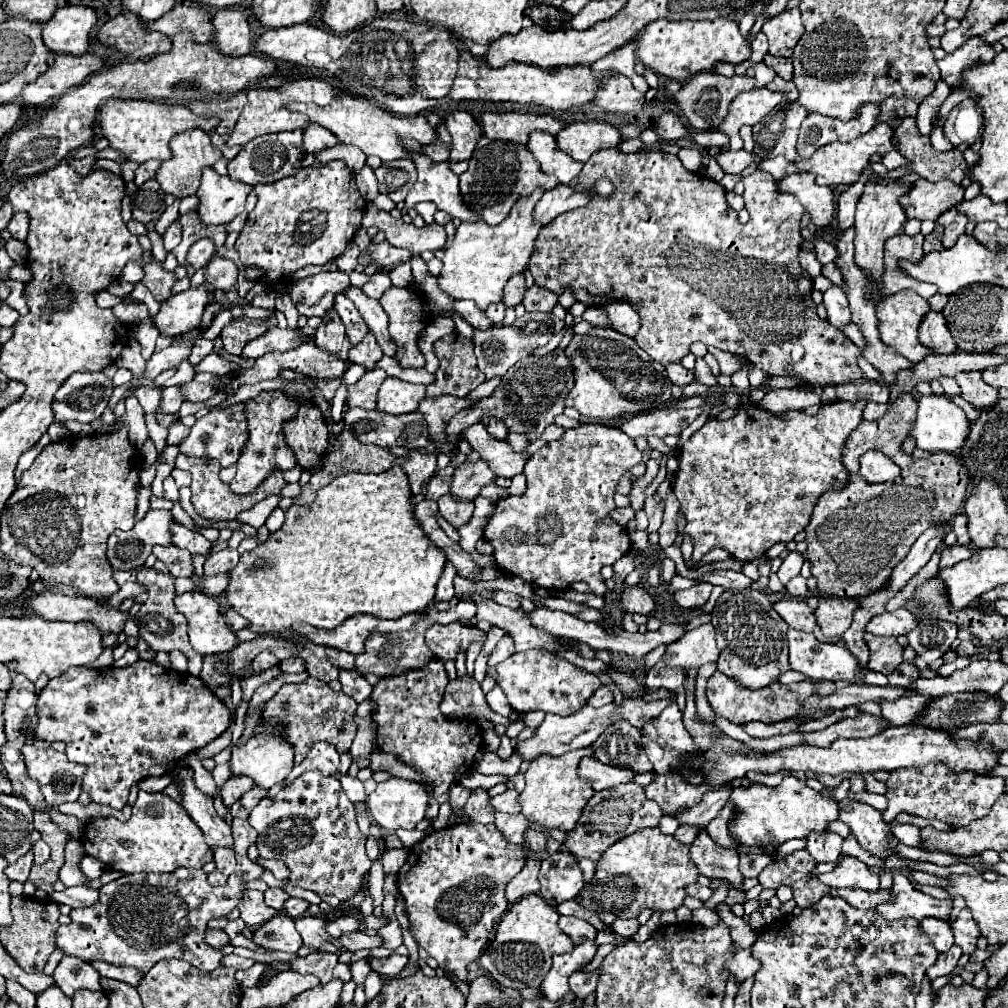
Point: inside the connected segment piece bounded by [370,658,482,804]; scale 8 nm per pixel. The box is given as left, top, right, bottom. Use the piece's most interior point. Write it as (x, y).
(409, 725)

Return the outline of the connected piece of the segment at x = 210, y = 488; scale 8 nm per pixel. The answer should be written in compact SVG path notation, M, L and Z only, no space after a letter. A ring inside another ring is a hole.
M178 454L176 458L176 468L182 468L182 470L188 470L192 474L192 506L194 510L210 520L210 522L220 522L220 520L232 520L232 518L238 518L240 512L252 508L256 502L264 500L266 496L270 494L280 494L282 488L286 486L286 480L284 480L284 474L282 470L274 470L274 472L268 472L268 476L264 478L262 484L258 484L258 488L250 494L244 494L244 496L238 496L230 490L230 484L222 482L220 480L220 464L218 460L212 460L212 458L192 458L192 456L184 456L184 454Z

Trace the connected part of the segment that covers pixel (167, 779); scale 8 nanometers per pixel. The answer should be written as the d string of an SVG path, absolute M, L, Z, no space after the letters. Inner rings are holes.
M166 774L160 777L148 777L138 783L138 788L146 792L162 792L172 783L170 775Z

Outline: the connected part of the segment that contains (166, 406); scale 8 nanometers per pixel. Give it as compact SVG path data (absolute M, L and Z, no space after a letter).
M172 386L172 388L164 388L162 390L162 400L158 404L158 410L162 414L178 414L180 410L180 404L182 404L182 396L178 392L178 386Z

